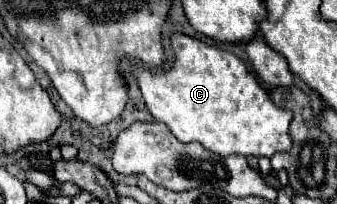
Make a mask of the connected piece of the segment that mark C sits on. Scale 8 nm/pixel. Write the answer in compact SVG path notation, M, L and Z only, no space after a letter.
M175 34L171 38L175 50L175 66L167 74L153 74L145 68L133 68L133 74L139 82L143 92L145 104L157 122L163 122L177 140L181 142L199 142L205 150L217 156L241 154L241 156L255 156L255 158L271 158L275 152L287 152L293 146L289 124L293 120L293 112L283 110L273 104L265 86L257 82L257 78L247 70L245 62L235 54L207 46L197 38L189 38L183 34Z

